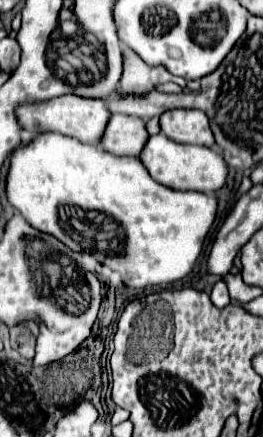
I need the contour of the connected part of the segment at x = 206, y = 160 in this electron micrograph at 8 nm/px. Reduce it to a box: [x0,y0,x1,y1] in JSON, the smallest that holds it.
[141,134,229,194]

